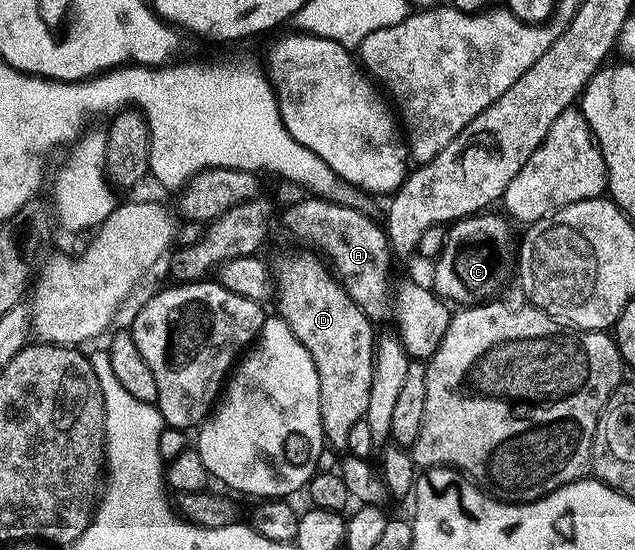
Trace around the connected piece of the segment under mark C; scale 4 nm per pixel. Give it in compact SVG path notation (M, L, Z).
M490 210L449 225L447 232L450 233L434 268L432 287L451 305L473 306L493 301L497 297L494 295L514 276L514 260L516 264L520 256L516 240L514 244L515 225L505 215L496 213Z

